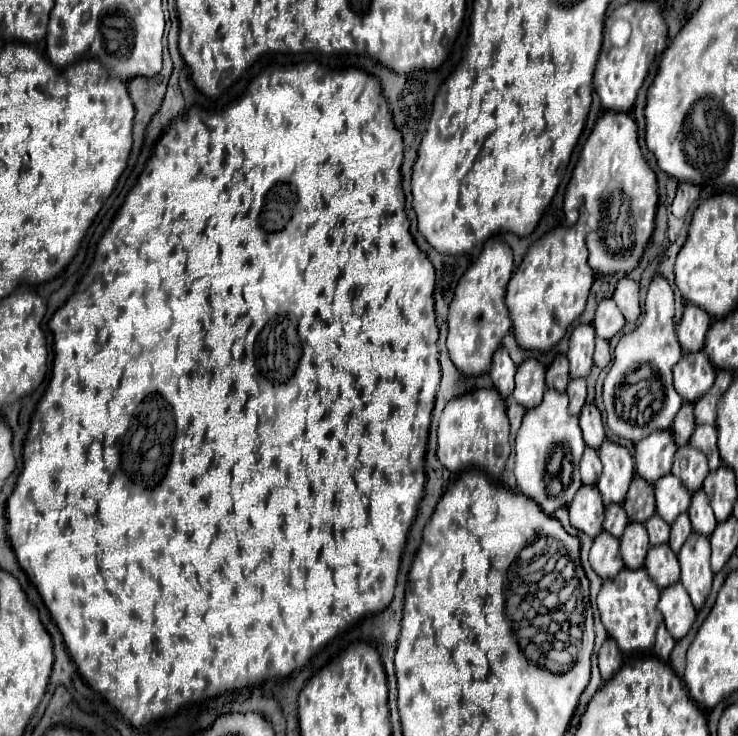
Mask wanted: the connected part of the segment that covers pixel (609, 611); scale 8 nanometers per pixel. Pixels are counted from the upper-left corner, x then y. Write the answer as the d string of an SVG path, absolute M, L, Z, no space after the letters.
M624 567L614 579L606 579L602 583L602 589L598 593L600 619L608 635L614 637L614 641L618 641L618 647L624 653L636 649L650 649L654 645L654 633L662 621L662 613L656 607L658 597L660 597L658 585L654 585L654 581L650 579L644 567L640 569Z

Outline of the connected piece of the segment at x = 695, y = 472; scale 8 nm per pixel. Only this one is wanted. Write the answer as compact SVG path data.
M692 445L678 447L674 455L674 465L672 465L672 475L676 475L688 491L698 491L702 487L702 481L708 473L708 461L702 455L702 451L694 449Z

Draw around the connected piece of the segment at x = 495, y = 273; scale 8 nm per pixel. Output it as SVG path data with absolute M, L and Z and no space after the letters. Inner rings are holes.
M490 237L482 247L478 259L460 277L448 313L448 351L456 369L466 375L482 375L490 369L494 351L500 347L502 337L510 331L512 319L506 307L506 285L512 277L514 257L510 245L500 237Z

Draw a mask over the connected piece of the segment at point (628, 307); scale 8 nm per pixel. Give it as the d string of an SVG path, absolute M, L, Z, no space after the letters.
M622 277L616 285L616 291L612 295L618 309L624 313L626 321L636 321L640 315L640 303L638 303L638 283L630 277Z

